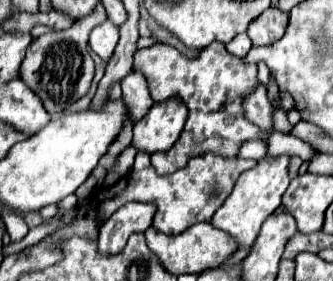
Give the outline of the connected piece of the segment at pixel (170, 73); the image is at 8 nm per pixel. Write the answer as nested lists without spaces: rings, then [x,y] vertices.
[[[221,42],[209,44],[195,58],[187,58],[173,46],[155,44],[151,48],[135,52],[135,70],[145,74],[151,98],[155,102],[179,98],[189,110],[185,128],[173,148],[169,152],[157,154],[155,160],[151,160],[151,166],[159,176],[181,170],[189,162],[189,158],[203,152],[237,156],[243,142],[259,136],[259,128],[251,124],[243,112],[243,100],[251,92],[255,92],[255,86],[259,83],[257,66],[245,64],[243,58],[231,56]]]

